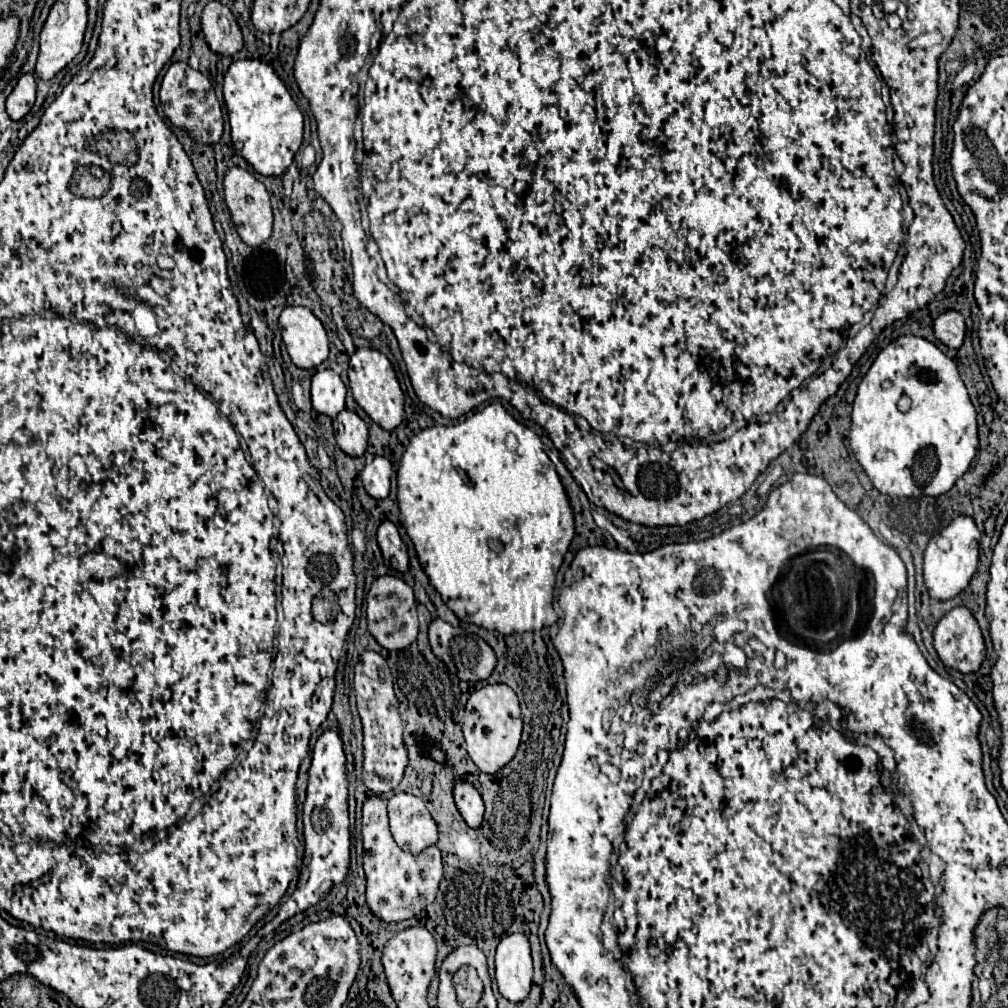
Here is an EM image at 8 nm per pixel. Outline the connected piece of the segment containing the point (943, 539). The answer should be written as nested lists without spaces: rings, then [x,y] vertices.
[[[959,516],[945,526],[937,538],[939,542],[933,542],[933,538],[927,544],[925,550],[925,564],[923,564],[923,578],[925,586],[931,594],[931,598],[937,600],[949,600],[957,596],[965,586],[969,584],[973,572],[977,570],[977,558],[979,558],[979,540],[981,532],[977,530],[971,516]]]

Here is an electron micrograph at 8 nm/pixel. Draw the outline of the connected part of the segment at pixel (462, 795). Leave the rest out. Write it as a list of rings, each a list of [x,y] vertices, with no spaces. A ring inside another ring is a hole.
[[[457,782],[455,786],[455,802],[463,816],[463,820],[471,828],[479,828],[485,816],[485,804],[481,800],[481,794],[469,784],[469,782]]]

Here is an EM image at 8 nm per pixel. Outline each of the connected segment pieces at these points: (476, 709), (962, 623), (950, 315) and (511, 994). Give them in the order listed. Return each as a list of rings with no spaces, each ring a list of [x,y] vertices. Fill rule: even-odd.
[[[487,684],[481,690],[475,690],[465,706],[463,716],[463,734],[473,764],[481,772],[495,776],[517,754],[521,742],[521,724],[519,698],[507,684]]]
[[[965,606],[947,612],[933,630],[935,650],[947,668],[977,672],[985,658],[985,642],[977,620]]]
[[[955,310],[939,314],[933,322],[933,330],[935,336],[949,348],[959,348],[963,344],[965,324],[963,324],[963,316]]]
[[[511,934],[503,938],[495,954],[497,986],[503,998],[521,1002],[527,998],[533,980],[531,946],[525,934]]]

